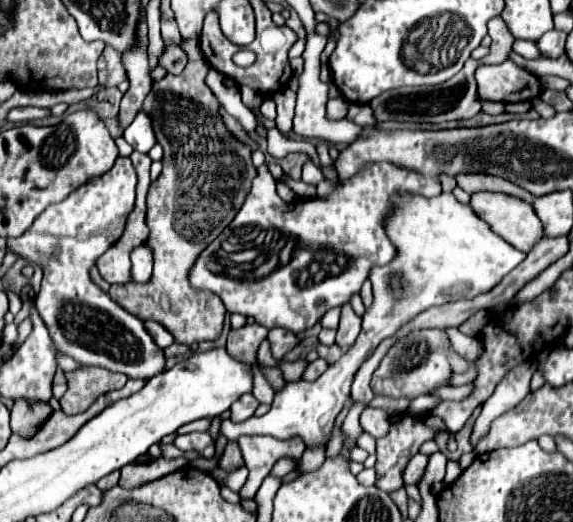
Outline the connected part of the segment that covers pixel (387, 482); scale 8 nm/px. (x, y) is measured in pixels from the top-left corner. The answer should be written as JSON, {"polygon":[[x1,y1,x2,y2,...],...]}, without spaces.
{"polygon":[[404,413,404,415,400,417,400,421,392,423,392,425,390,425,390,431,388,431,384,437,376,439,376,455,378,455,378,463,376,463,378,481,376,481,376,485,378,485,380,489,384,489,386,493,392,493,392,491,400,489,400,487,404,485,402,475,404,475,404,469,406,469,410,457,420,451,420,445,422,445,424,441,434,439,438,433,440,433,440,429,430,427,430,425,426,423,426,417,422,417,422,415]]}

